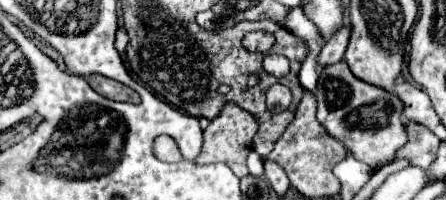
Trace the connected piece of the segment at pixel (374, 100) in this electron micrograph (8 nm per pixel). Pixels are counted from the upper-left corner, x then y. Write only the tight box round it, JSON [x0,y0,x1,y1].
[316,28,408,170]

